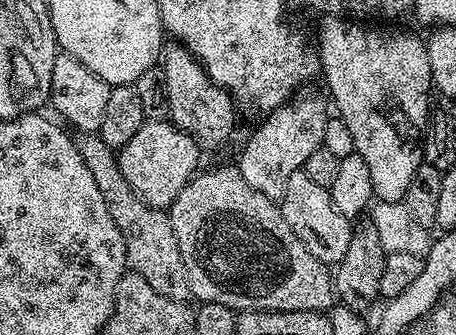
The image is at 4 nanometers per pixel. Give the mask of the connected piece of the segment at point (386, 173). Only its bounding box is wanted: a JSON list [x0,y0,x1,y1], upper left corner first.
[316,16,432,202]

